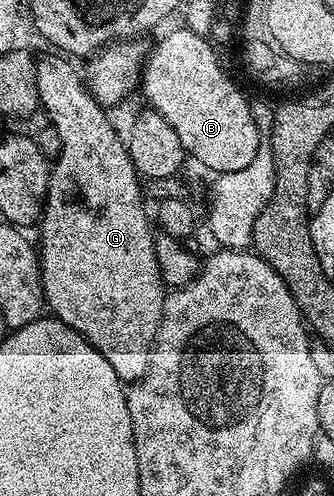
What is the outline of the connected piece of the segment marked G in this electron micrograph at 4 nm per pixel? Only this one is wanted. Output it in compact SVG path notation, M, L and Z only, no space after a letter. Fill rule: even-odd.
M47 51L51 53L38 54L35 57L35 74L37 75L37 95L42 112L47 112L46 120L57 127L57 135L61 135L63 150L60 151L57 160L54 162L49 187L47 188L47 199L43 203L43 216L37 222L39 229L39 241L37 240L37 252L39 254L39 270L43 280L43 300L46 308L53 314L55 320L65 323L77 335L81 335L90 345L105 359L109 359L109 367L117 371L117 375L125 383L134 383L142 379L147 374L147 368L151 362L151 347L155 343L155 336L159 330L159 324L163 318L163 303L165 300L165 286L159 268L157 267L157 257L153 251L153 225L147 222L147 209L142 191L140 189L141 178L135 172L131 156L127 153L127 146L122 136L115 134L115 129L111 126L111 121L107 118L108 110L100 105L87 88L84 78L75 70L76 62L68 59L58 51Z

